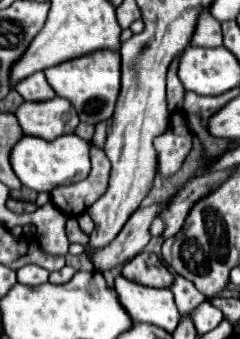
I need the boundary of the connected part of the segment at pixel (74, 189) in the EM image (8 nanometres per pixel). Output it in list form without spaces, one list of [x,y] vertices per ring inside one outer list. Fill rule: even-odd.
[[[90,141],[90,159],[92,159],[92,171],[84,181],[50,191],[52,203],[68,217],[78,217],[86,213],[86,209],[94,201],[98,201],[98,197],[102,197],[108,189],[110,161],[106,153],[94,145],[94,141]]]

